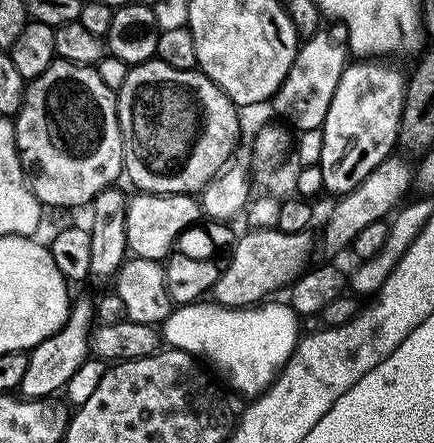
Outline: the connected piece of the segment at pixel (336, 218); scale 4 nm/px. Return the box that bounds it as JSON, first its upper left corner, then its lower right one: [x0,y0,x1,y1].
[322,155,416,255]

